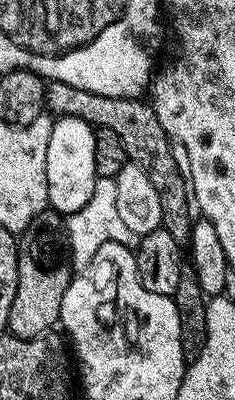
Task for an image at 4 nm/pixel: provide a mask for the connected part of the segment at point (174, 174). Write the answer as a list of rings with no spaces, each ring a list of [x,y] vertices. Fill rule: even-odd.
[[[47,81],[44,86],[46,92],[46,110],[58,118],[85,118],[91,124],[110,126],[126,149],[129,161],[136,163],[152,180],[156,192],[160,196],[162,205],[162,226],[179,240],[190,237],[192,217],[186,207],[188,202],[188,178],[183,167],[173,156],[171,137],[164,132],[160,120],[156,116],[153,105],[142,98],[113,98],[90,94],[80,88],[72,88],[63,82]]]

